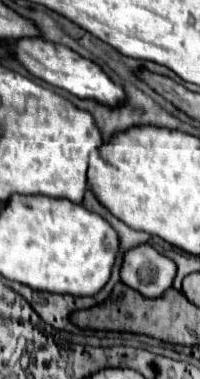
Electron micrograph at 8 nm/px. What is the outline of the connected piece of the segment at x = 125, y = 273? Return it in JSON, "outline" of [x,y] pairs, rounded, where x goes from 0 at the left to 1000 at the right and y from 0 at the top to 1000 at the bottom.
{"outline":[[[715,641],[615,668],[605,741],[725,784],[805,784],[875,736],[875,694]]]}

